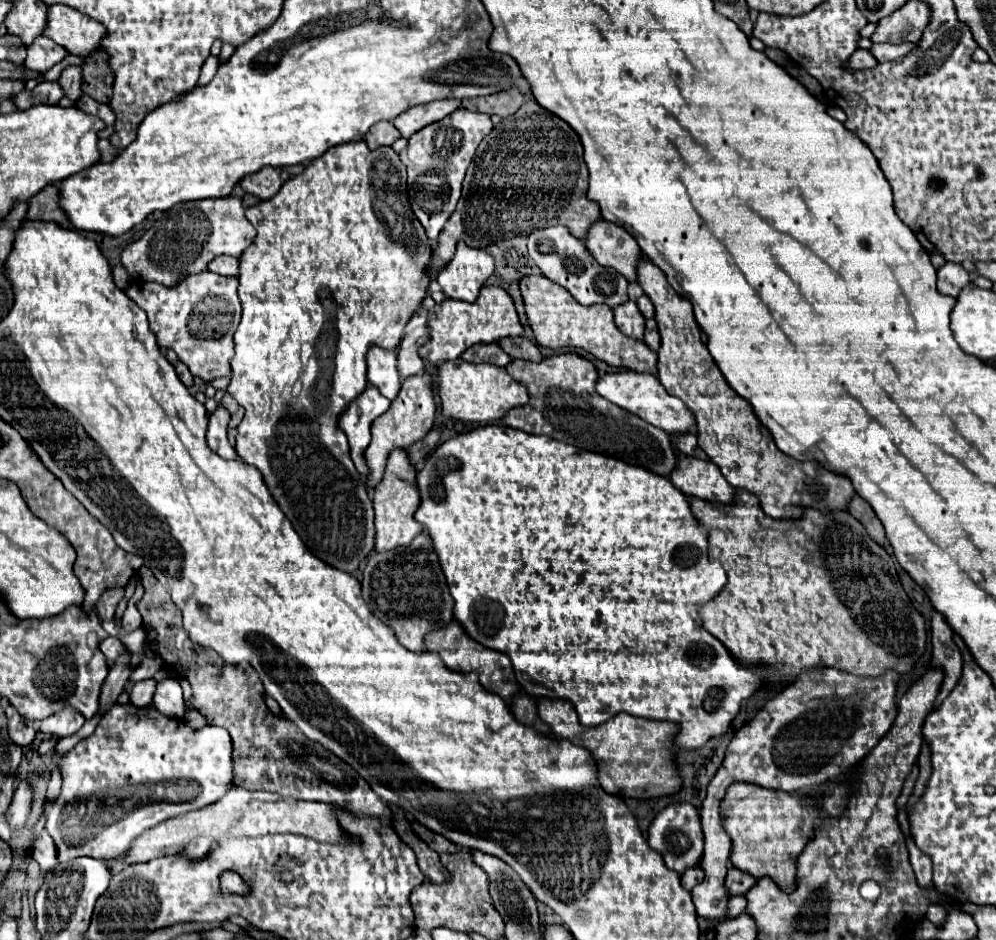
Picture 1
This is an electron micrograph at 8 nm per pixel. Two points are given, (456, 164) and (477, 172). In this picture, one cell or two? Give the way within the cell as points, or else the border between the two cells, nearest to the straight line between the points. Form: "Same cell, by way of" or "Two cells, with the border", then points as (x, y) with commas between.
Two cells, with the border (438, 243), (440, 233), (443, 231), (448, 219), (452, 216), (452, 213), (456, 210), (460, 200), (468, 167), (484, 137), (487, 137), (495, 127)

